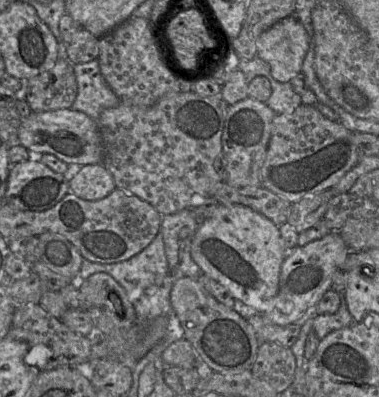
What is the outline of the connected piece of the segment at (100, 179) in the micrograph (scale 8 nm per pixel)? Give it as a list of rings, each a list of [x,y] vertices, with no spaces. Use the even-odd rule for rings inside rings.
[[[101,163],[82,165],[68,184],[69,192],[89,201],[103,199],[116,188],[113,176]]]

